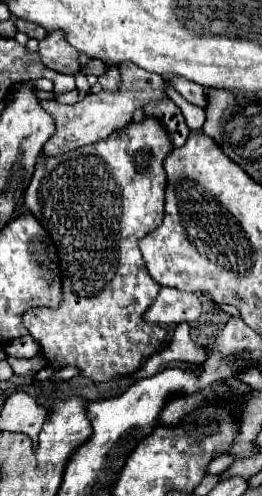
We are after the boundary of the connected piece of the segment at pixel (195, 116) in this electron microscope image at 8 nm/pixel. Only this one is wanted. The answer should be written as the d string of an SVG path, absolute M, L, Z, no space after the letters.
M164 84L164 92L166 92L166 96L168 96L170 100L174 100L174 102L178 104L178 108L182 110L182 114L184 114L184 118L186 118L188 128L190 128L190 130L200 130L202 124L204 124L204 108L194 106L194 104L190 104L188 100L184 100L172 86L168 88L168 86Z

